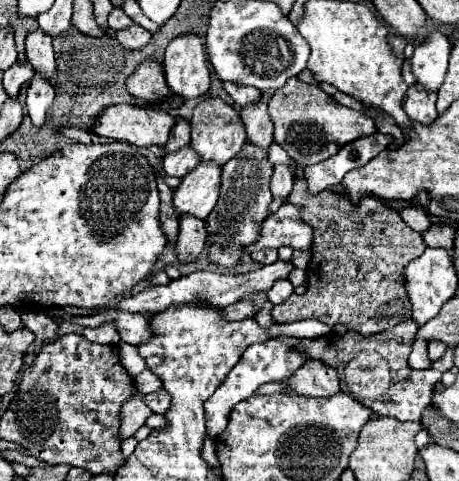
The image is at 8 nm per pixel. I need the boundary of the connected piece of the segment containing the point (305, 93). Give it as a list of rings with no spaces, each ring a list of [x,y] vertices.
[[[291,77],[283,89],[277,89],[271,95],[269,115],[275,125],[273,141],[279,143],[299,165],[321,163],[323,159],[339,153],[339,149],[347,143],[375,133],[375,123],[371,117],[337,103],[331,95],[321,91],[319,85],[307,85],[297,77]]]

